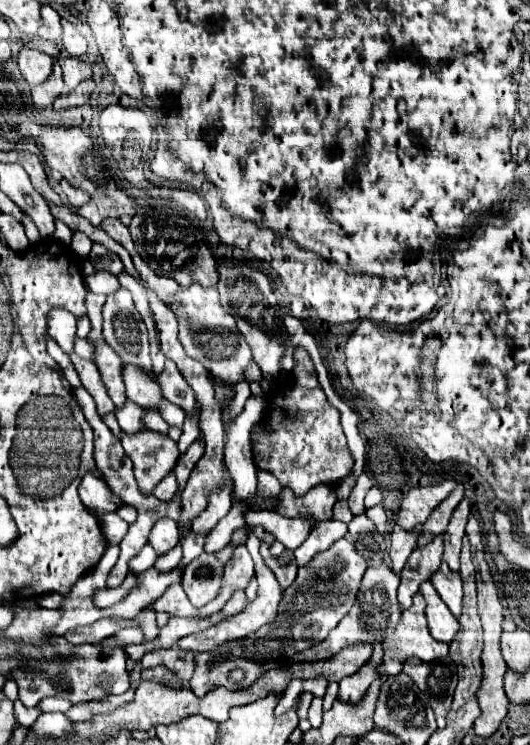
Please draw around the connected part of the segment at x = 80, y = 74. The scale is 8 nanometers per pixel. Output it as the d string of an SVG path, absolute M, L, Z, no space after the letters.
M63 59L59 61L61 63L61 69L63 69L63 81L69 85L69 87L77 87L81 81L89 79L91 77L91 67L79 59Z

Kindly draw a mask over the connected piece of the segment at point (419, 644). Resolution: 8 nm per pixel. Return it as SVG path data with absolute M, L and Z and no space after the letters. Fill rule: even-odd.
M417 593L413 597L413 605L403 611L399 625L395 627L393 635L387 637L383 643L385 651L385 673L397 675L403 667L405 659L419 657L423 661L437 661L447 657L447 645L435 641L429 635L427 621L425 621L425 601Z

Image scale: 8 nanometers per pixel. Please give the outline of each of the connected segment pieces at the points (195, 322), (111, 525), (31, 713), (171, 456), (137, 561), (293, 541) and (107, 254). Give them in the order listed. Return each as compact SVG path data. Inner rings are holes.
M194 283L189 288L181 289L178 301L165 301L170 306L178 321L179 341L183 343L189 357L199 359L201 365L217 379L225 383L245 381L245 369L253 363L251 349L245 337L237 331L235 319L227 315L219 303L217 288L203 288Z
M107 513L101 517L101 531L103 531L107 545L119 545L121 539L125 537L127 529L129 529L129 525L115 513Z
M21 701L15 703L15 717L17 717L17 723L19 723L19 725L27 727L27 725L31 725L39 715L41 715L41 711L39 711L37 707L27 709L27 707L23 707Z
M151 431L139 435L123 435L121 439L127 457L133 461L135 479L143 495L153 495L157 483L175 467L179 459L177 443Z
M147 543L147 551L141 551L141 553L133 559L133 567L131 567L131 569L143 569L143 571L147 571L149 567L153 567L155 561L157 561L157 553L155 553L155 549Z
M247 511L245 515L245 523L249 527L265 527L265 531L273 533L277 541L281 541L287 549L295 549L299 547L309 531L311 531L311 525L303 519L289 519L289 517L283 517L281 513L275 513L275 511Z
M93 243L91 253L89 253L87 259L95 267L95 271L111 271L111 273L117 275L121 271L121 267L123 267L119 257L115 253L111 253L109 249L105 249L103 245L99 245L99 243Z

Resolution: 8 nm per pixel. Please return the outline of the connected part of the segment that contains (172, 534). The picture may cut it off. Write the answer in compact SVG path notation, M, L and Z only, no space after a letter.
M163 517L159 519L153 529L151 529L151 535L149 535L149 541L151 545L155 545L157 553L163 555L167 553L169 549L173 549L179 541L179 531L177 531L177 523L169 517Z

